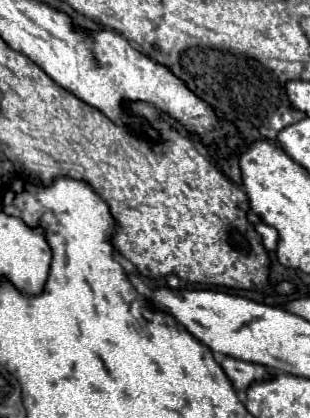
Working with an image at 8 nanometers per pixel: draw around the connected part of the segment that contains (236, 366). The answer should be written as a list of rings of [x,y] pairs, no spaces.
[[[225,358],[221,362],[221,368],[225,370],[227,378],[233,382],[235,390],[247,390],[247,386],[251,382],[265,380],[265,378],[271,376],[271,372],[267,372],[267,368],[263,368],[261,364],[243,362],[243,360],[237,360],[237,358]]]

